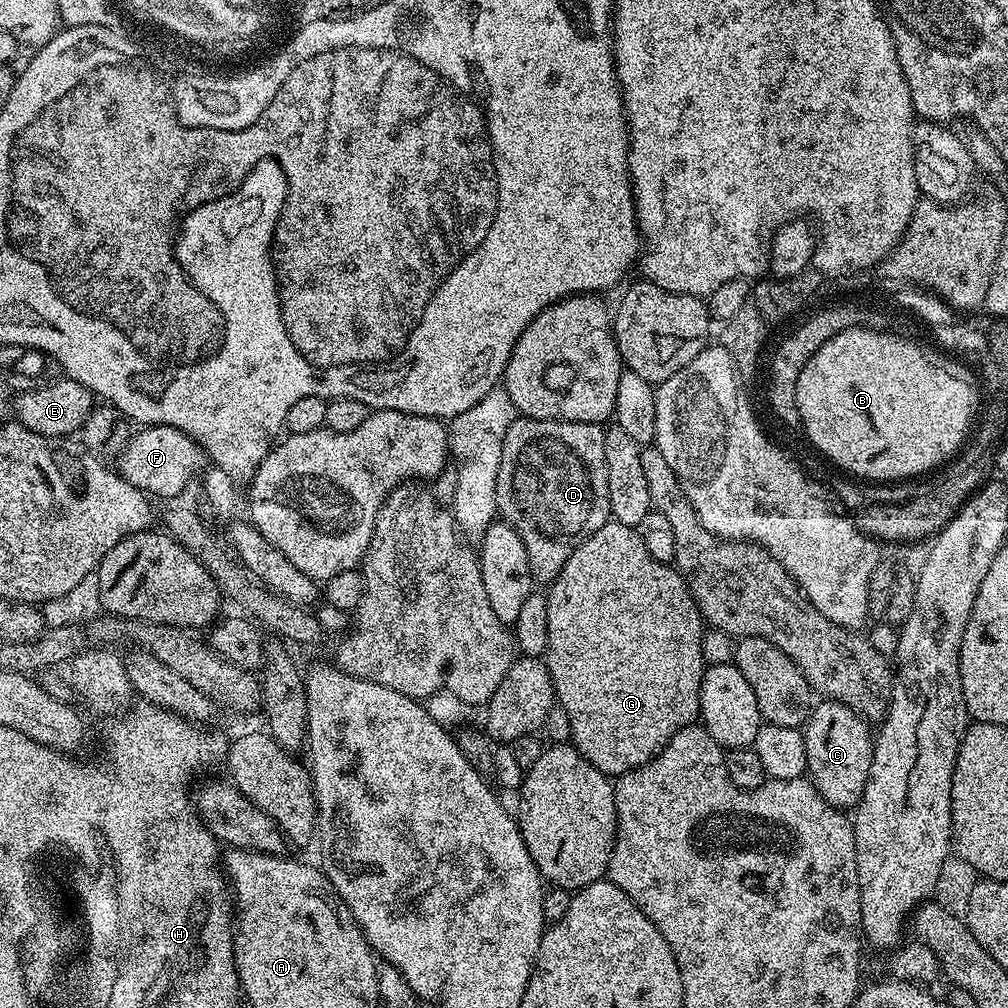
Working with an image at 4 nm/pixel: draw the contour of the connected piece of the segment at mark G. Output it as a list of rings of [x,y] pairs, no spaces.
[[[615,522],[603,524],[593,536],[583,540],[578,550],[570,554],[566,566],[562,566],[562,570],[556,575],[556,579],[551,581],[549,588],[552,589],[547,589],[546,595],[550,614],[550,642],[546,653],[546,663],[552,675],[555,699],[569,718],[571,743],[605,776],[609,778],[621,776],[622,773],[634,770],[654,759],[667,746],[670,738],[678,734],[678,730],[682,730],[699,717],[700,687],[706,667],[702,654],[702,642],[706,631],[705,621],[696,609],[696,603],[686,586],[684,577],[672,564],[663,564],[655,560],[646,550],[635,527],[626,524]]]

